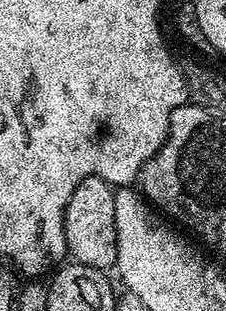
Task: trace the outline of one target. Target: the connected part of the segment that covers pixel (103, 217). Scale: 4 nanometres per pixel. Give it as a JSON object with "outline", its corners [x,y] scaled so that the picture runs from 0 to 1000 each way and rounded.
{"outline":[[[385,566],[341,588],[319,630],[292,659],[292,695],[274,707],[283,756],[283,804],[296,804],[323,839],[363,855],[398,855],[412,868],[482,871],[509,852],[513,830],[513,733],[504,730],[504,611],[487,588],[429,566]]]}

